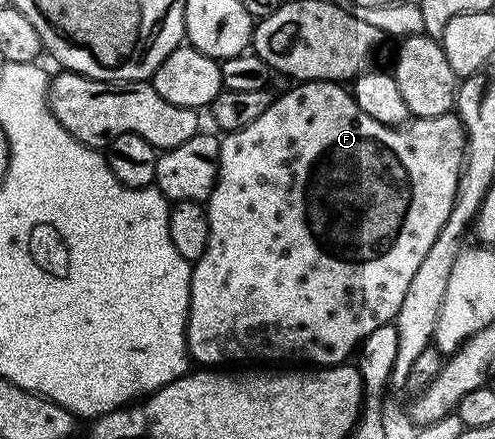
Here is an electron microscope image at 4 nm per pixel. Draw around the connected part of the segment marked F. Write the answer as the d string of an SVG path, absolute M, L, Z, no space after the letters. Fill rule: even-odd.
M303 81L287 93L278 93L268 111L252 119L248 127L225 134L220 141L218 182L209 201L205 202L208 215L208 251L193 262L190 271L190 317L186 320L186 347L191 362L202 367L222 367L225 361L246 361L249 357L295 357L310 361L314 367L341 365L346 357L359 348L361 341L376 327L389 325L404 303L404 294L416 267L420 267L428 247L436 243L440 227L452 211L458 180L466 160L466 129L457 112L435 117L415 117L397 127L376 123L372 115L364 115L354 101L349 88L332 81Z

